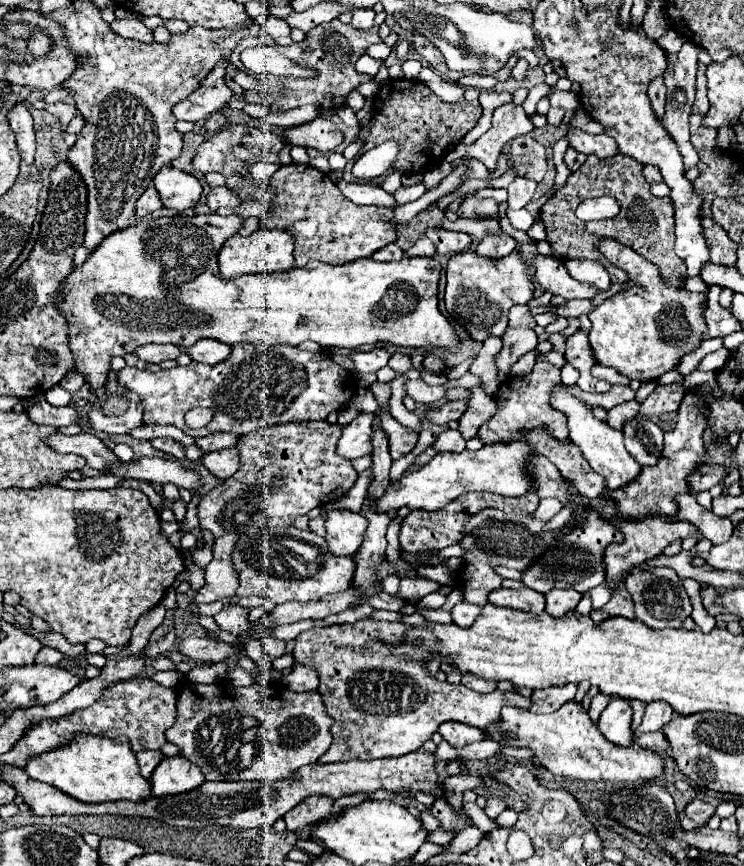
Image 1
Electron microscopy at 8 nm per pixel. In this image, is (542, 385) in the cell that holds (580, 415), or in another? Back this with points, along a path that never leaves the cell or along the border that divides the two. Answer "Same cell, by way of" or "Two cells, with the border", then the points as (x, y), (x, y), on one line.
Two cells, with the border (563, 385), (557, 385), (553, 389), (551, 395), (551, 403), (552, 406), (556, 408), (557, 411), (564, 412), (565, 417), (568, 419), (569, 439)

